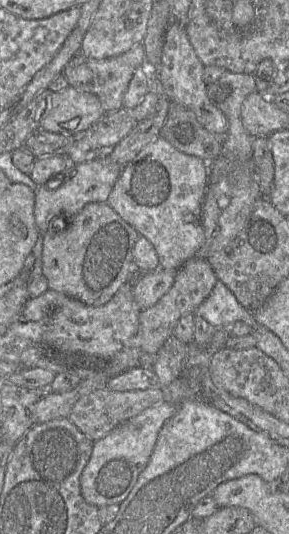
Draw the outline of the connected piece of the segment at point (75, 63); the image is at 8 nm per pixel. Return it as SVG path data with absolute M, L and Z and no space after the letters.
M143 41L132 49L119 56L102 60L90 58L77 53L65 66L62 75L70 87L96 95L106 113L119 110L122 107L123 96L128 88L135 70L145 63L145 49Z

